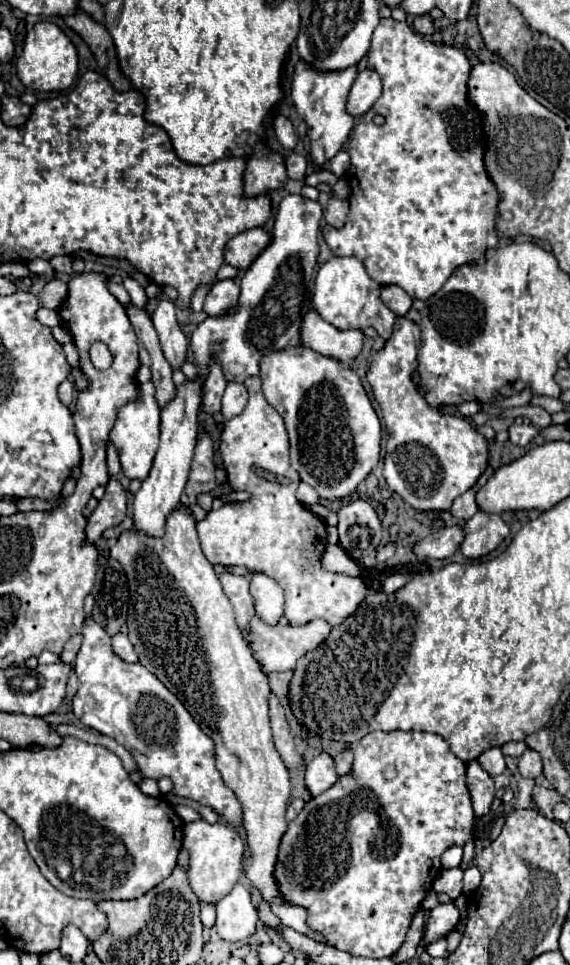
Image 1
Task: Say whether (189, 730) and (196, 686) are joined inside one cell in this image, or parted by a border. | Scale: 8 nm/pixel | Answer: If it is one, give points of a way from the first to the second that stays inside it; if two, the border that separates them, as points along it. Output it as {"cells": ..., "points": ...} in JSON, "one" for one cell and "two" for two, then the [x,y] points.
{"cells":"two","points":[[168,688],[172,694],[178,697],[178,700],[182,702],[186,710],[190,712],[192,718],[202,729],[202,732],[212,738],[214,744]]}

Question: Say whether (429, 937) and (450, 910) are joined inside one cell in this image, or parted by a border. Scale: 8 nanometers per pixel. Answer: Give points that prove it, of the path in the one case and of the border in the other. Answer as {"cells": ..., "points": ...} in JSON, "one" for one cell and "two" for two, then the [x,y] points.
{"cells":"one","points":[[440,925]]}

